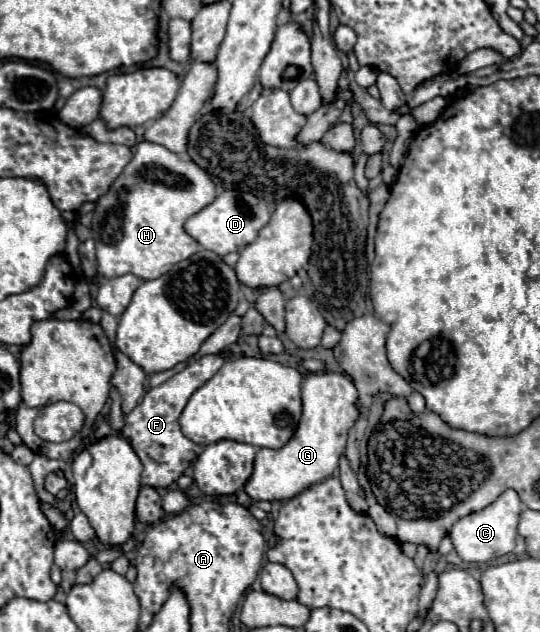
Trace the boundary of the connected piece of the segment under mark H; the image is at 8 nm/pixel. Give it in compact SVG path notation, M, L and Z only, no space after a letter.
M141 142L125 166L125 172L113 182L109 192L97 200L97 208L93 212L93 240L97 248L97 272L111 280L123 274L135 274L141 280L155 280L169 272L177 262L187 260L193 252L199 250L199 244L183 230L183 224L189 216L197 214L201 208L215 200L215 184L203 168L197 168L193 162L183 162L177 154L167 150L165 146Z

